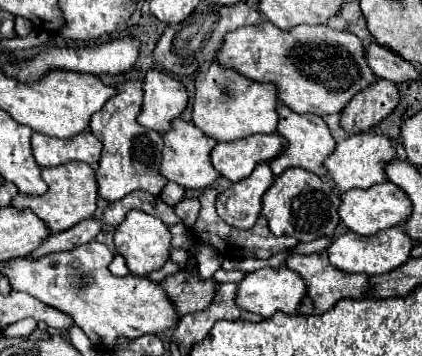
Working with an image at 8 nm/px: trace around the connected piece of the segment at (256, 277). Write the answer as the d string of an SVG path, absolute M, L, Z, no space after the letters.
M278 266L278 268L260 268L256 272L246 274L246 278L240 282L238 286L238 298L236 304L242 310L260 314L264 318L270 318L274 312L286 312L292 314L298 304L302 302L302 298L308 294L308 286L302 280L300 274L288 270L286 266Z

